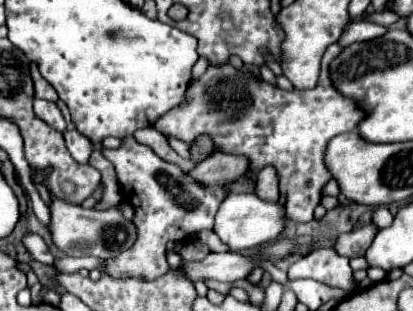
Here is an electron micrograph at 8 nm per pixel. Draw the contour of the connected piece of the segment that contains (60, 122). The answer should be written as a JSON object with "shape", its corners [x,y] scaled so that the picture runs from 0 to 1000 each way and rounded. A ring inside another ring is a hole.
{"shape":[[[82,322],[82,360],[111,392],[121,399],[126,412],[136,412],[140,424],[155,424],[160,418],[160,392],[150,379],[150,360],[140,354],[140,341],[131,328],[116,328],[116,322]]]}

